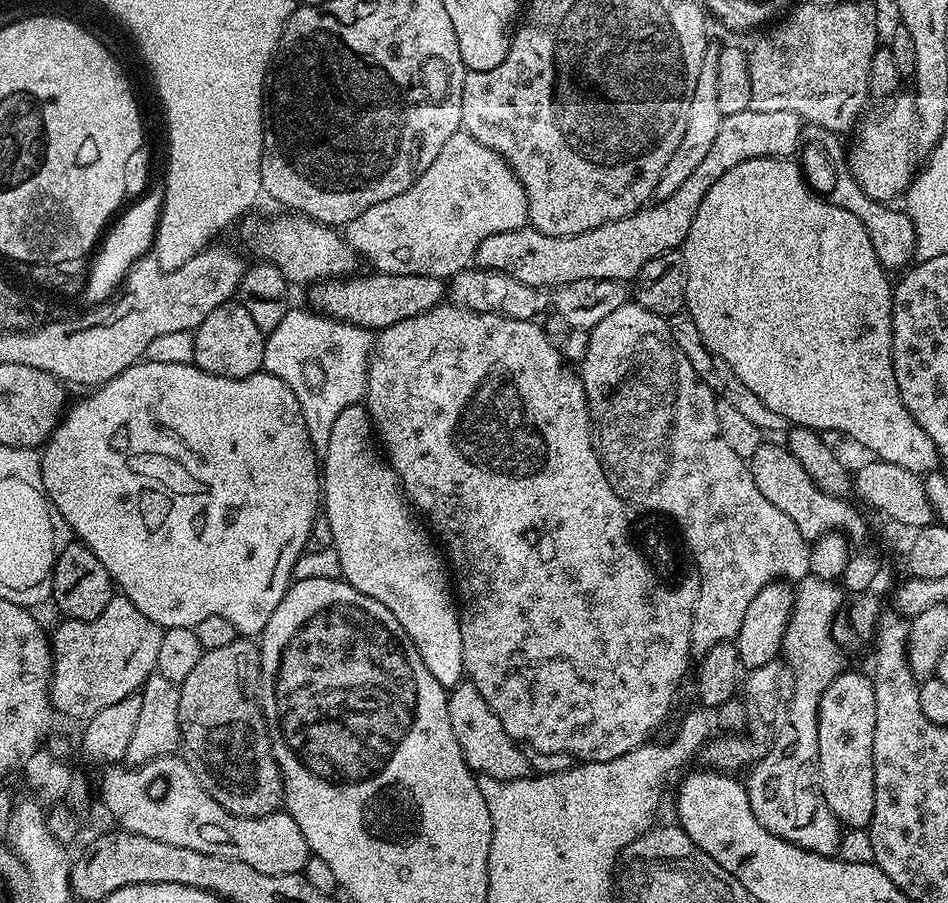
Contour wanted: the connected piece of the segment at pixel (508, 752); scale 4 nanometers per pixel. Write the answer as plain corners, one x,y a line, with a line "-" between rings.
461,682
448,692
448,709
454,738
458,738
458,746
462,746
462,758
466,758
473,772
495,780
521,780
530,775
529,753
511,740
506,730
502,730
498,714
490,710
486,698
482,698
480,691
471,682

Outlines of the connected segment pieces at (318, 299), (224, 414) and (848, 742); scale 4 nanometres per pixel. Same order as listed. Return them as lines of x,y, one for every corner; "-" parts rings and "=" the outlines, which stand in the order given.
373,271
372,276
353,274
339,280
321,280
307,289
312,299
311,307
328,316
359,328
379,330
394,326
406,318
426,314
431,308
438,308
446,300
446,284
439,276
422,274
390,274
=
137,362
89,392
92,393
85,400
78,401
73,408
71,405
65,411
60,424
52,431
52,437
43,445
40,457
46,494
68,524
69,533
86,545
102,566
106,566
113,585
123,596
134,602
146,618
161,628
195,628
202,618
218,614
218,618
234,622
241,637
259,637
266,622
270,622
270,614
274,614
289,584
293,583
295,563
309,547
312,523
316,516
318,520
322,508
322,472
306,434
306,422
302,418
298,398
294,398
290,386
263,370
247,376
245,380
235,380
204,372
195,363
=
845,670
820,699
818,783
820,794
843,827
865,829
874,812
874,686
871,675

